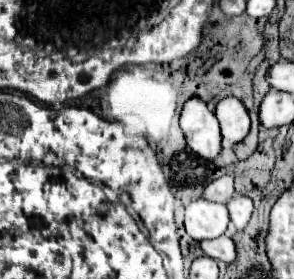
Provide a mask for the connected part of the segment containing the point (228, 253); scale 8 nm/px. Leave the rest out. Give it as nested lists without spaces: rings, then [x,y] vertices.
[[[228,235],[210,239],[210,241],[200,241],[200,247],[208,257],[220,259],[224,263],[232,263],[236,259],[236,245]]]

